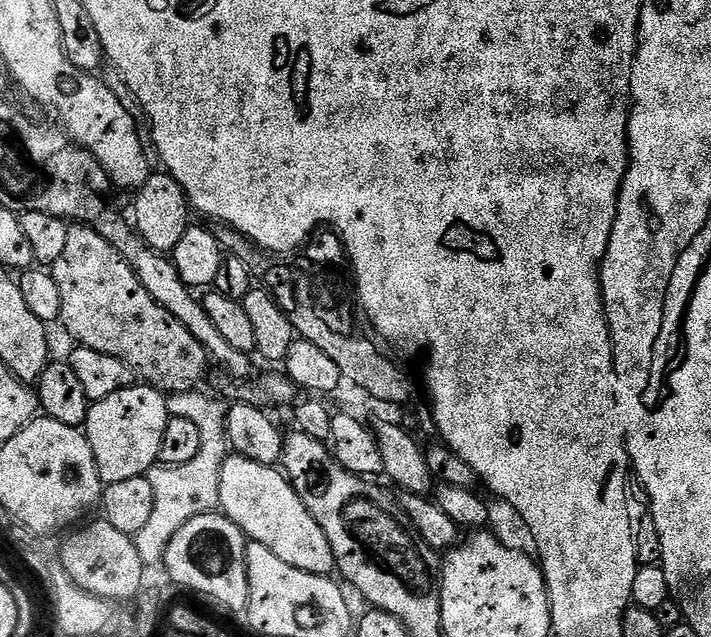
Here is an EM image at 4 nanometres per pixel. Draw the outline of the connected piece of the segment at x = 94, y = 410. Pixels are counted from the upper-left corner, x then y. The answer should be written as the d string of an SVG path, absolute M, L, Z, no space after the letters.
M133 386L126 390L118 390L118 394L110 394L110 398L95 401L88 409L88 417L82 431L88 437L90 450L94 450L94 458L98 466L98 474L105 485L114 482L126 482L129 478L147 476L149 470L156 467L162 450L162 434L166 434L166 426L170 419L165 393L151 386Z

